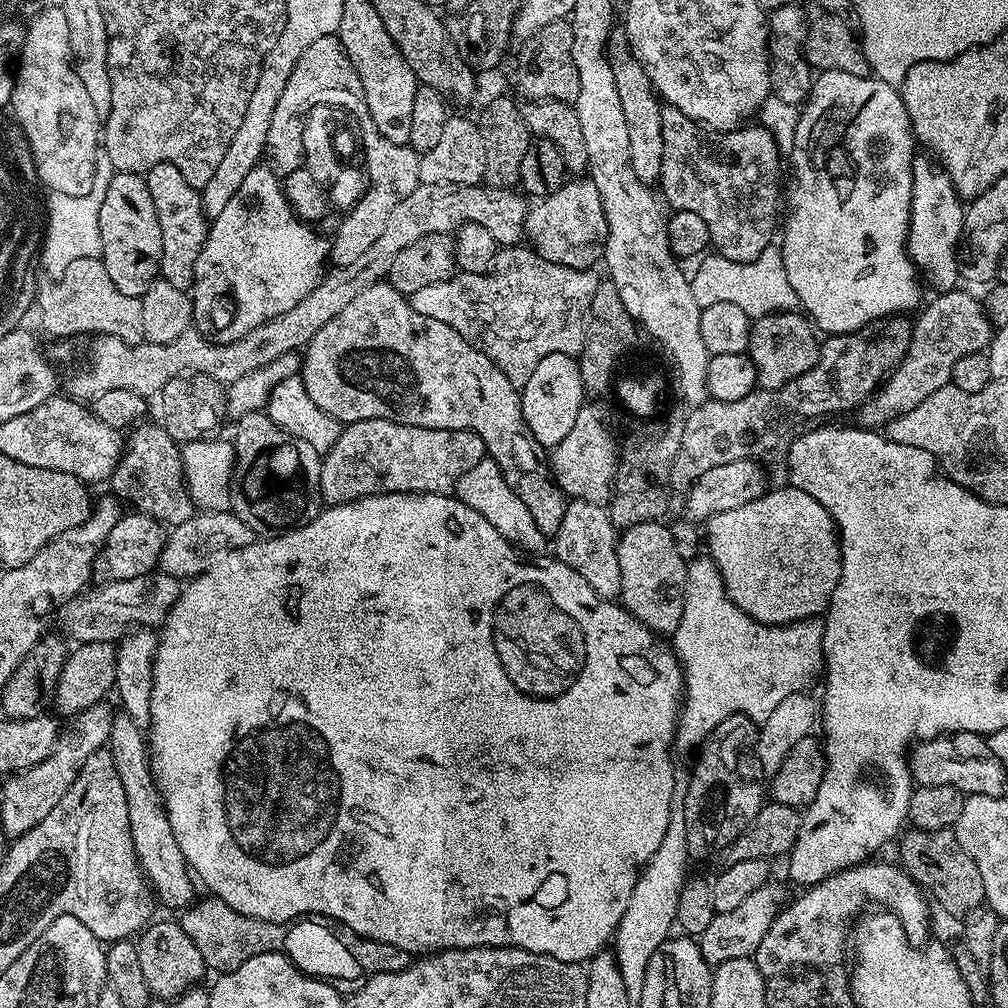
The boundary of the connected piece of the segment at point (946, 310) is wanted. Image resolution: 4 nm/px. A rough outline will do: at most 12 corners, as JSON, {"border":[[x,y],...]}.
{"border":[[968,292],[933,295],[891,376],[859,405],[880,430],[952,383],[994,325]]}

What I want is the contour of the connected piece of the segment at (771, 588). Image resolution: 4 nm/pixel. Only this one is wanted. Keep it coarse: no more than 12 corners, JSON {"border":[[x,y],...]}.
{"border":[[773,487],[706,522],[752,619],[821,615],[840,581],[832,515]]}

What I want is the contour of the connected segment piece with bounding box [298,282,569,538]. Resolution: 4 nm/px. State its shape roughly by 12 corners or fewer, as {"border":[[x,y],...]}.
{"border":[[377,282],[302,352],[306,394],[470,430],[538,530],[569,497],[519,391],[458,330]]}

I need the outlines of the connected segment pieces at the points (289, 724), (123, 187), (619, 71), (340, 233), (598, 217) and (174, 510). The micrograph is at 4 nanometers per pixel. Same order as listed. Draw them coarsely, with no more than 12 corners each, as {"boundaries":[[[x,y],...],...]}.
{"boundaries":[[[455,495],[158,632],[195,879],[580,964],[684,671]],[[113,171],[99,258],[141,297],[160,274],[162,226],[148,181]],[[623,27],[608,61],[630,130],[634,174],[655,185],[662,170],[661,101]],[[360,133],[367,188],[343,213],[330,260],[350,266],[421,184],[421,153]],[[572,178],[524,219],[532,251],[596,268],[608,237],[598,186]],[[131,429],[110,484],[175,526],[194,515],[180,444]]]}

